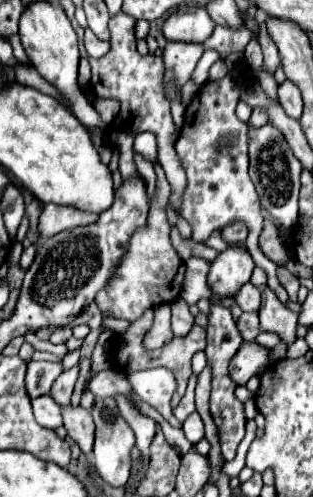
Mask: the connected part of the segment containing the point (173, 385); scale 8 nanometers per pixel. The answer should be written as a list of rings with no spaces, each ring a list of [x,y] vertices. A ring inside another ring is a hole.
[[[157,367],[157,369],[145,369],[145,371],[123,371],[125,379],[131,383],[131,387],[135,389],[135,393],[149,403],[151,407],[155,407],[165,421],[169,421],[169,425],[175,428],[182,428],[182,424],[173,415],[171,409],[171,397],[177,389],[177,381],[173,377],[173,373],[165,367]]]

